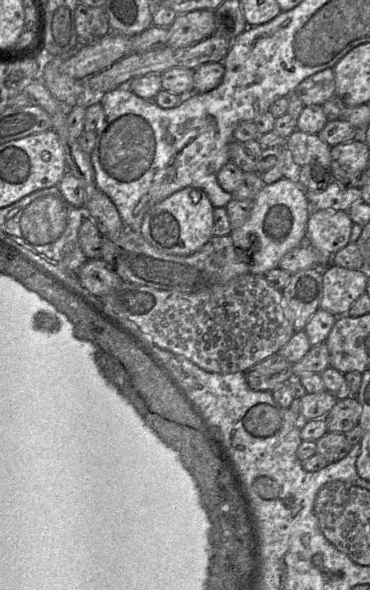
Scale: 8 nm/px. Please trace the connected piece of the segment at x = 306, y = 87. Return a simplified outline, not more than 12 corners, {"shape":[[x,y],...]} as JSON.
{"shape":[[334,70],[309,76],[294,93],[305,106],[336,95]]}

